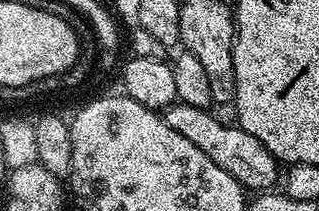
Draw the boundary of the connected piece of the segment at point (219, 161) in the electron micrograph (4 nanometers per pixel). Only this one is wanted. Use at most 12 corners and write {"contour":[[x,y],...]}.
{"contour":[[175,103],[164,119],[243,190],[273,190],[268,147],[206,109]]}

